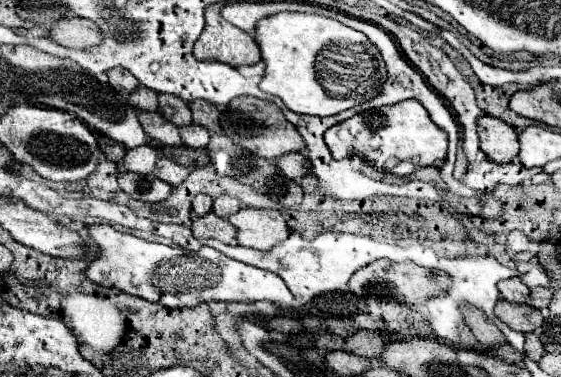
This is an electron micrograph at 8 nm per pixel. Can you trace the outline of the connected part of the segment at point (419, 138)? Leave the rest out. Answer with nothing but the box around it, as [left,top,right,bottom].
[324,99,448,177]

